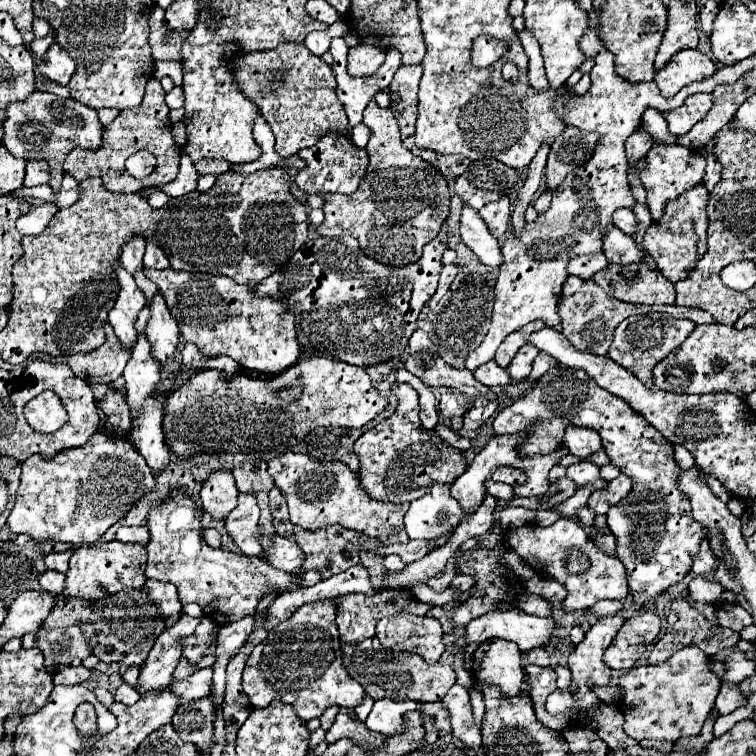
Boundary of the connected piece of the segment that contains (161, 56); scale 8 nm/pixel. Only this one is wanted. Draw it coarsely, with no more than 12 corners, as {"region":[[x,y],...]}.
{"region":[[165,10],[149,14],[153,60],[179,60],[189,30],[167,32]]}

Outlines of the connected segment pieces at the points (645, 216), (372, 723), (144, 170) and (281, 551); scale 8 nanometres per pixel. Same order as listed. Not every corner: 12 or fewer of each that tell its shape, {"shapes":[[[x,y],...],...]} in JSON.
{"shapes":[[[635,202],[631,210],[637,216],[637,232],[633,240],[641,250],[641,238],[645,236],[651,220],[645,204]],[[377,700],[365,726],[383,736],[407,730],[403,716],[411,700]],[[145,150],[131,155],[125,163],[135,178],[149,176],[157,166],[155,156]],[[273,534],[273,550],[263,558],[277,570],[295,572],[301,548]]]}

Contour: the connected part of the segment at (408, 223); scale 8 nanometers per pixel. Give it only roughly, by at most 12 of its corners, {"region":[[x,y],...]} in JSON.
{"region":[[365,108],[357,192],[325,194],[321,236],[377,262],[421,258],[449,216],[445,178]]}

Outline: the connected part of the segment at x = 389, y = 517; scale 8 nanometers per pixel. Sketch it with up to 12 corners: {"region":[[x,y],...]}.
{"region":[[287,452],[267,472],[291,522],[407,542],[409,504],[377,502],[341,462]]}

